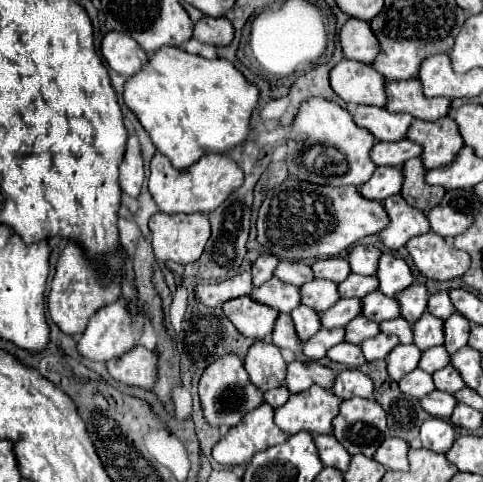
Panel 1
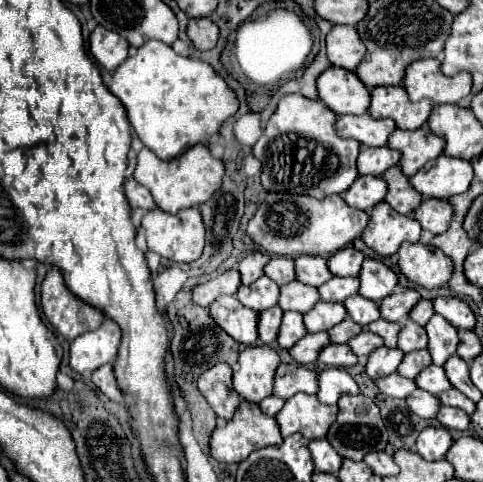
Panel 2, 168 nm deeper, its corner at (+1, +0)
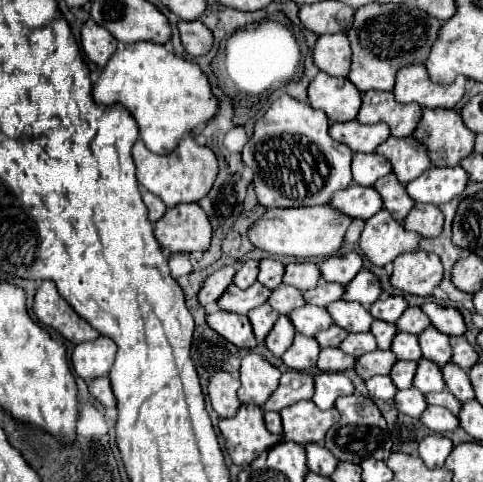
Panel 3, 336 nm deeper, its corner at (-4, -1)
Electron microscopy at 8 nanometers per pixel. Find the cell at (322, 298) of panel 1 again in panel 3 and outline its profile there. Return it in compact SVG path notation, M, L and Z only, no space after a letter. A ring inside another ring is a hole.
M281 285L281 287L277 287L277 289L269 295L267 303L269 303L273 309L277 309L281 315L287 315L289 311L293 311L293 309L305 305L301 291L295 289L295 287L291 287L291 285Z

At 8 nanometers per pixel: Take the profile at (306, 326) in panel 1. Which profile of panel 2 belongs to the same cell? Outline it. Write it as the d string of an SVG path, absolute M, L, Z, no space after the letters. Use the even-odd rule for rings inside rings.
M284 312L282 326L280 326L280 332L278 332L278 344L282 348L290 348L304 334L308 334L308 330L304 330L304 316L296 314L296 312Z

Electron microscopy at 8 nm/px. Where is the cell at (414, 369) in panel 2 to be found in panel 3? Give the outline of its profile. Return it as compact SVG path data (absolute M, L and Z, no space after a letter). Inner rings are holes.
M397 361L393 365L389 377L397 389L407 389L413 385L415 369L417 369L417 361Z

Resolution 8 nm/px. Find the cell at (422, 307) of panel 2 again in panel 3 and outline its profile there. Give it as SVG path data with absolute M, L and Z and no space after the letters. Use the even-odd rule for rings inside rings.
M407 307L401 315L401 319L397 319L395 327L397 327L397 331L419 335L425 327L429 327L429 319L427 319L427 315L423 315L423 311L419 307Z

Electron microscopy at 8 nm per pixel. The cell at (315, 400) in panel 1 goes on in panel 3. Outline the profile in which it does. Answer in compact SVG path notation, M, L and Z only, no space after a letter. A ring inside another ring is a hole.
M299 401L281 411L283 439L299 445L323 441L327 429L339 419L337 409L321 411L313 401Z

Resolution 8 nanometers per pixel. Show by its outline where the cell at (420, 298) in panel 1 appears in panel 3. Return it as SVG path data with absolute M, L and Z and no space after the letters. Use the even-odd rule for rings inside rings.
M391 295L391 297L377 299L369 307L369 313L373 315L373 319L395 323L401 317L401 313L405 311L405 307L407 307L407 303L405 303L405 299L401 295Z

